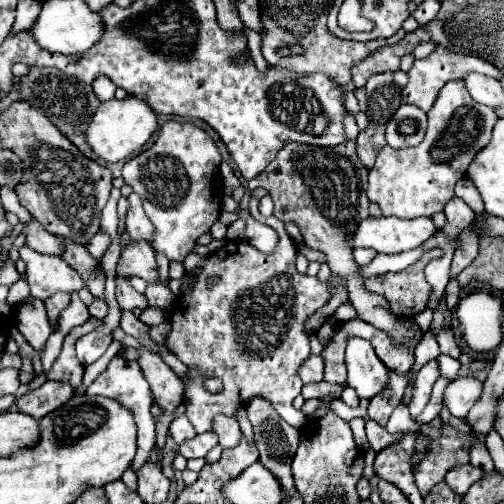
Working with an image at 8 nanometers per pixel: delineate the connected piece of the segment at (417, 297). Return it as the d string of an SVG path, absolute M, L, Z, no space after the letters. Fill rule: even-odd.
M423 256L419 262L403 272L373 276L365 280L365 288L385 296L395 316L413 318L427 308L431 293L431 287L423 276L425 260L429 260L429 256Z

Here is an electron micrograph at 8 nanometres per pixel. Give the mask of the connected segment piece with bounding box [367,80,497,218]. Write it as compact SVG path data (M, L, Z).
M453 80L441 88L427 118L429 126L419 146L403 150L385 146L369 172L367 196L379 204L383 216L419 218L443 212L443 206L453 198L455 182L465 176L473 156L489 142L497 122L493 108L477 104L461 80Z

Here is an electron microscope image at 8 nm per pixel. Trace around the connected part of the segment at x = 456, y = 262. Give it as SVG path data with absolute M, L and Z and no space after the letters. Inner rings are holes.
M465 232L465 234L461 236L461 244L459 244L459 248L455 250L453 262L451 262L451 278L457 278L457 274L475 260L475 256L477 256L477 246L479 246L479 238L477 238L477 236L473 236L473 234L469 234L469 232Z

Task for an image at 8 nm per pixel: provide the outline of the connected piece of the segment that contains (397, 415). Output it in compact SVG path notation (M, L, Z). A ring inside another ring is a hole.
M401 400L401 402L397 404L397 408L393 410L391 418L389 418L389 422L387 422L387 426L385 426L385 428L387 428L391 434L406 431L418 433L420 431L421 424L412 422L412 418L409 416L408 407L405 406L405 402Z

